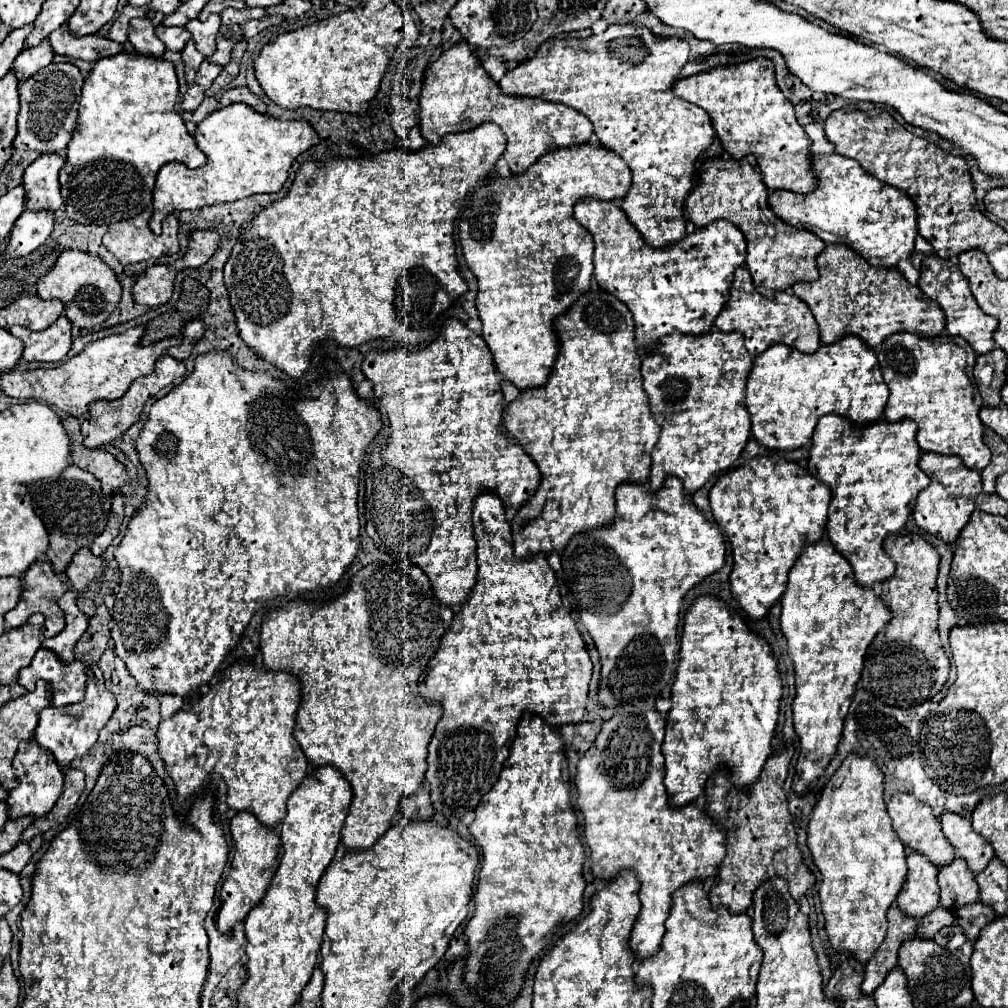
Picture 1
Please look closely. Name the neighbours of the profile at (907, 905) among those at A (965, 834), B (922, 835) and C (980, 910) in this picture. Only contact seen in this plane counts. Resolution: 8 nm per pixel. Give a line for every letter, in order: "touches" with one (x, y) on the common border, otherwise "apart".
A: apart
B: touches (926, 856)
C: apart

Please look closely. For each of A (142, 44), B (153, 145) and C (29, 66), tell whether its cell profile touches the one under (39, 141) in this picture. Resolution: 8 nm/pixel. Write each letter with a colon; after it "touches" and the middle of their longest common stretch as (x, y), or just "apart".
A: apart
B: touches (77, 115)
C: touches (35, 72)

